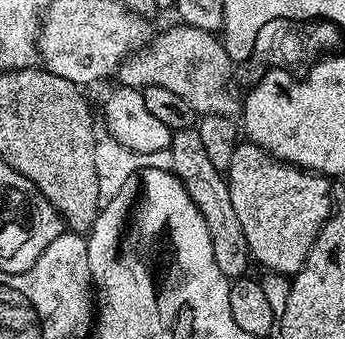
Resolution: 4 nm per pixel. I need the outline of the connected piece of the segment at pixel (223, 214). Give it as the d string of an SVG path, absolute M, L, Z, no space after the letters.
M195 127L172 131L170 149L173 155L170 172L172 175L178 175L194 199L197 209L205 217L209 241L213 241L213 258L217 260L217 269L221 269L221 273L225 273L229 280L244 278L248 274L247 266L252 266L253 260L249 245L245 241L245 229L241 229L241 221L233 209L233 201L229 198L229 185L224 172L209 161L201 136Z

